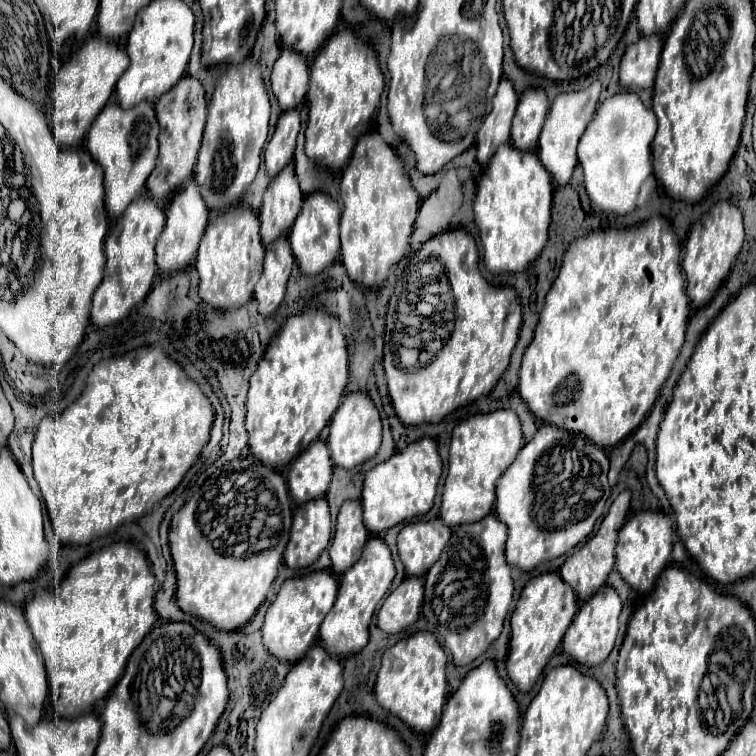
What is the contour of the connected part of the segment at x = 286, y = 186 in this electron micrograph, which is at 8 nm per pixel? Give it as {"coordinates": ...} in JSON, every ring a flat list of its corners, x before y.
{"coordinates":[[290,162,276,178,270,180,262,198,258,216,260,216,260,234,264,244,274,242,278,236,290,230,300,212,302,198,304,196,298,186,294,162]]}

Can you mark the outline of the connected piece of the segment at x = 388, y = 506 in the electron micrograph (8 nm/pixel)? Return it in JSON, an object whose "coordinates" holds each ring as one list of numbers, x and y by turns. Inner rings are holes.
{"coordinates":[[428,436,410,442,402,452,396,452,386,462,376,464,370,472,366,472,362,490,364,524,368,526,368,530,374,534,382,534,402,520,426,514,434,504,440,474,442,460,438,456,436,442]]}

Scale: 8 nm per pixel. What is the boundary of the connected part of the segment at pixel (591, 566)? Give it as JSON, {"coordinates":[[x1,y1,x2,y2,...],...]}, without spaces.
{"coordinates":[[624,490,616,496,616,500,612,502,606,518,602,520,600,524,600,530,578,550,574,552,572,556,568,556,560,568,560,576,564,578,564,582,576,592,576,596,580,600,586,600,590,598,600,586,606,584,606,578,610,574,610,570,614,568,614,546,616,546,616,536,618,536,618,530,620,526,626,522,626,516,628,516,628,508,630,508,630,492]]}

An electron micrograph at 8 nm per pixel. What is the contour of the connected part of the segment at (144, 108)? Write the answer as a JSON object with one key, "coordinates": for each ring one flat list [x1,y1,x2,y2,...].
{"coordinates":[[108,102,104,110,96,116,92,130,86,138,88,152,104,170,104,188,106,188,106,210,110,216,118,218,124,208,144,190,146,178,154,168,158,154,158,122,152,102,140,102,132,110,120,108,116,102]]}

